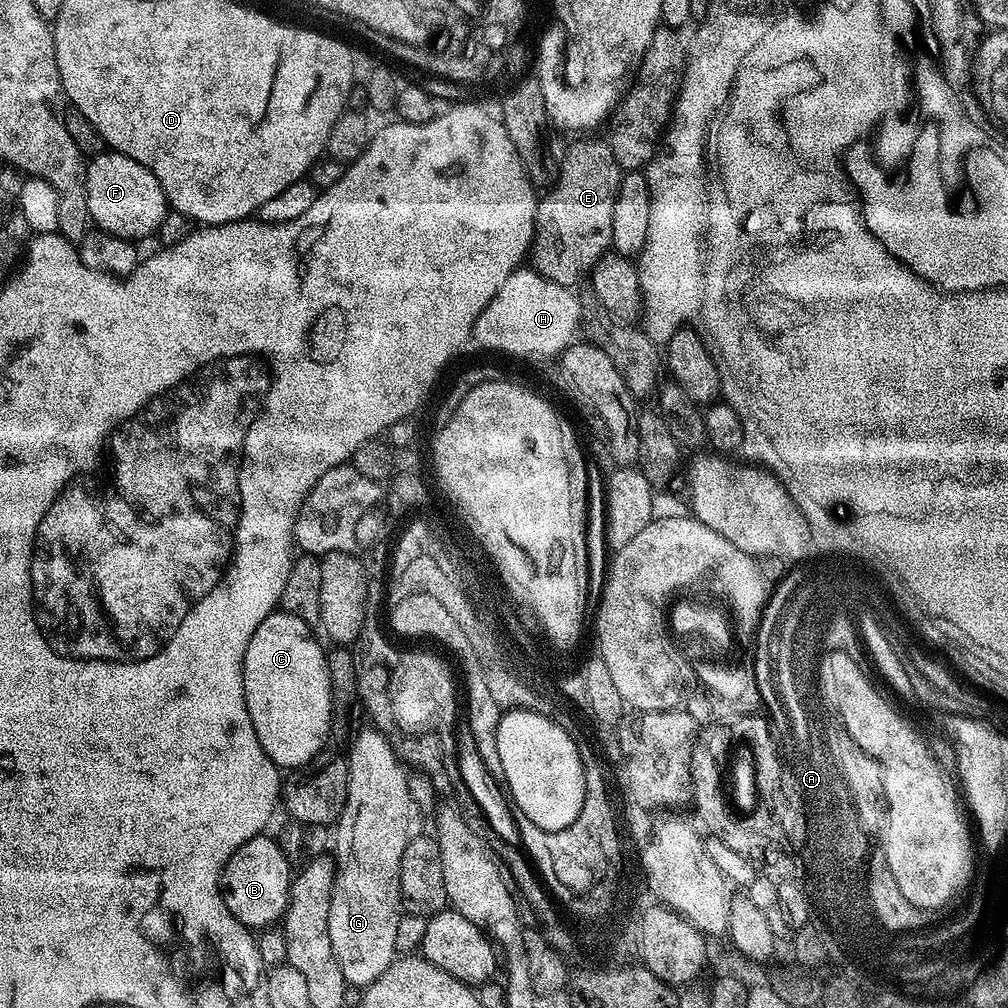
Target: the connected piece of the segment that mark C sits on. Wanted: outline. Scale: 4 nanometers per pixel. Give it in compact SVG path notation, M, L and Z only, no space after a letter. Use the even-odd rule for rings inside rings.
M277 610L271 612L254 630L254 638L250 638L250 646L246 646L244 659L244 697L246 710L250 714L250 722L254 722L254 734L258 734L258 742L262 742L262 750L276 763L281 770L303 769L315 756L325 751L328 731L332 728L334 717L334 701L330 674L328 673L328 657L326 648L316 641L313 629L302 618L294 614Z

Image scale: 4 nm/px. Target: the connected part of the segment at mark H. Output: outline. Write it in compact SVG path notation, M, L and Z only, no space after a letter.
M517 270L502 282L498 294L484 308L476 337L494 348L494 353L535 352L539 358L559 357L568 334L580 328L580 305L572 288L558 286L531 270Z

